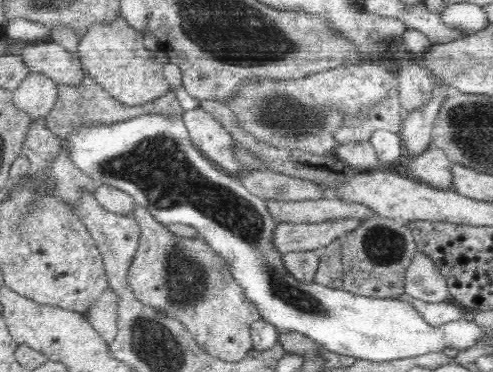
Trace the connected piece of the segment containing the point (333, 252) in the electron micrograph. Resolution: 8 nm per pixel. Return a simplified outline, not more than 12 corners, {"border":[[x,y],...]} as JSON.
{"border":[[342,240],[324,247],[313,282],[343,289]]}

